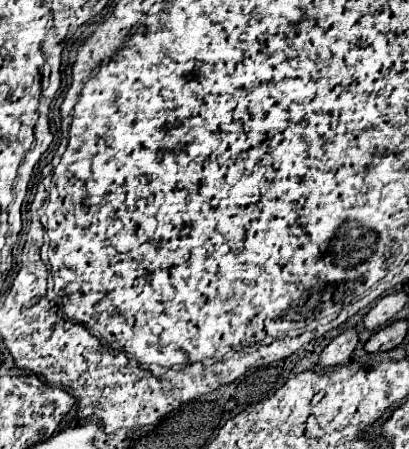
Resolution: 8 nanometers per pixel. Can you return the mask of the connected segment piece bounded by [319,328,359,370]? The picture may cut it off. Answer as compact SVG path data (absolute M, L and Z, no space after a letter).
M355 328L353 330L345 330L339 336L335 336L329 342L329 346L325 346L323 352L319 354L319 366L323 370L327 370L327 368L335 368L335 366L343 364L351 356L357 340L359 338L357 338L357 330Z

